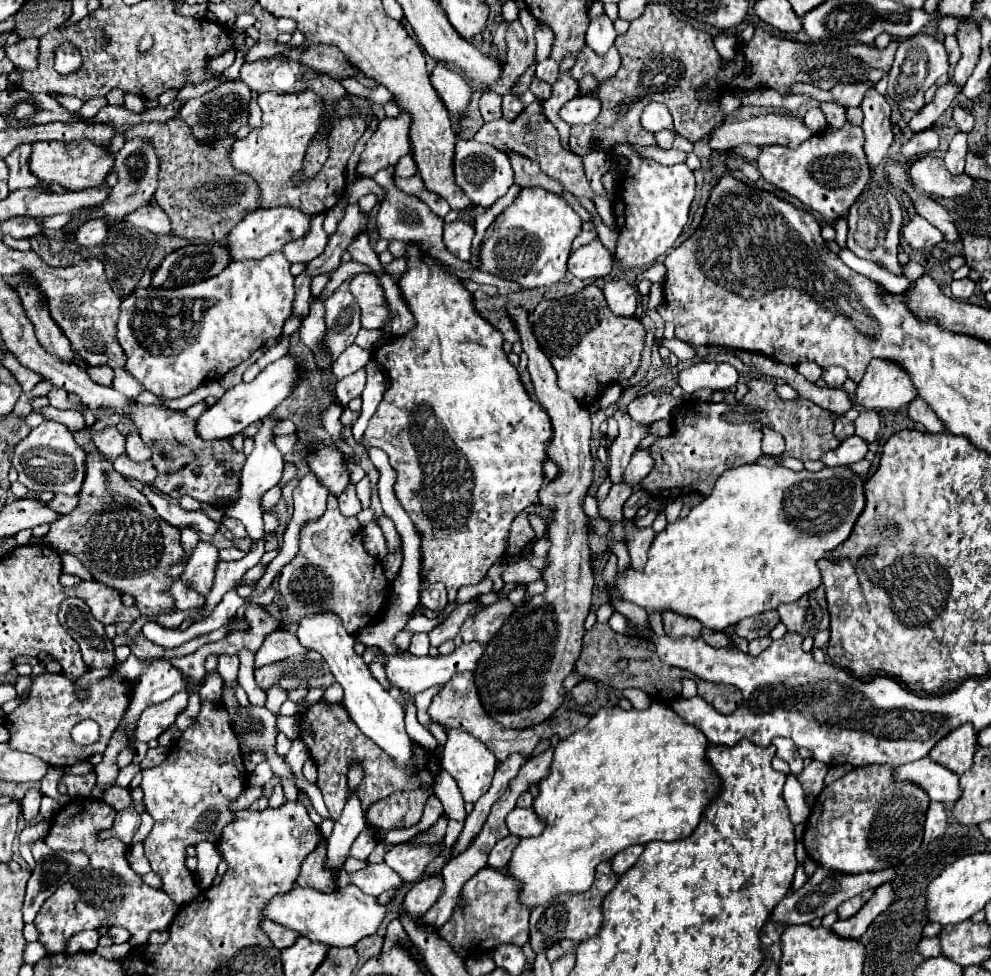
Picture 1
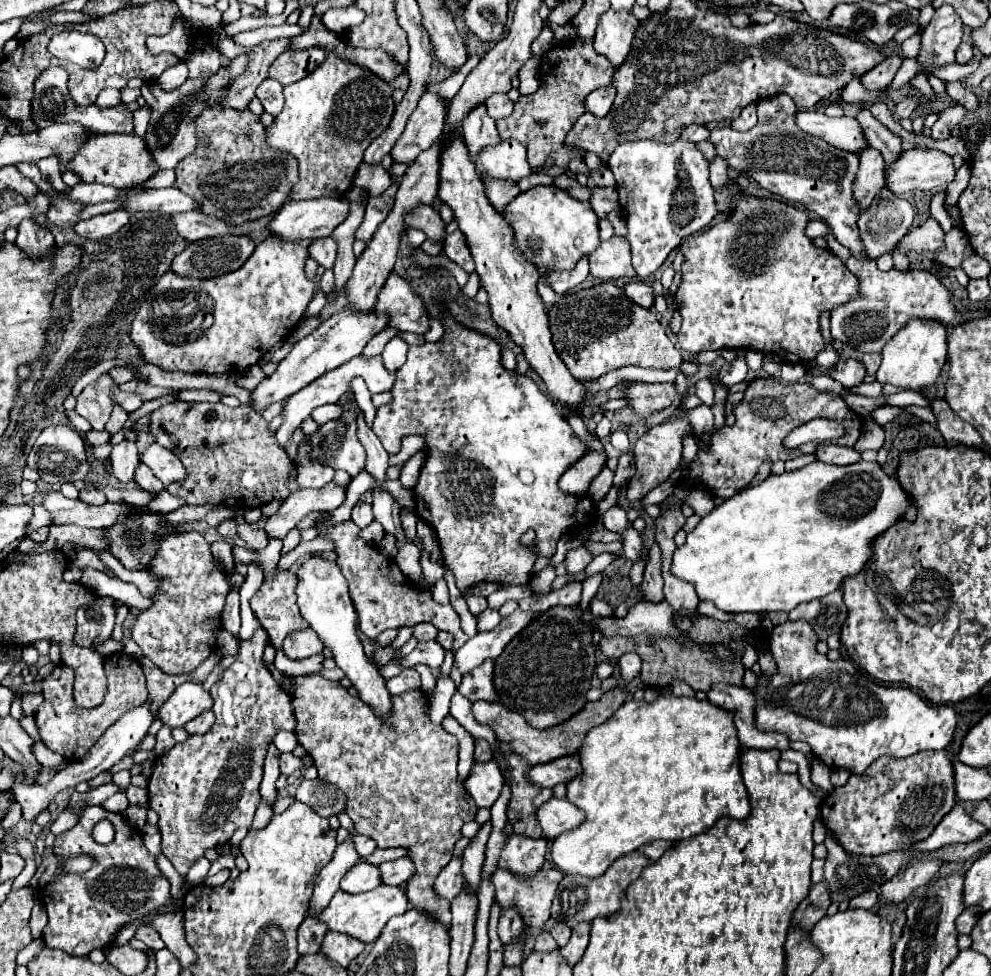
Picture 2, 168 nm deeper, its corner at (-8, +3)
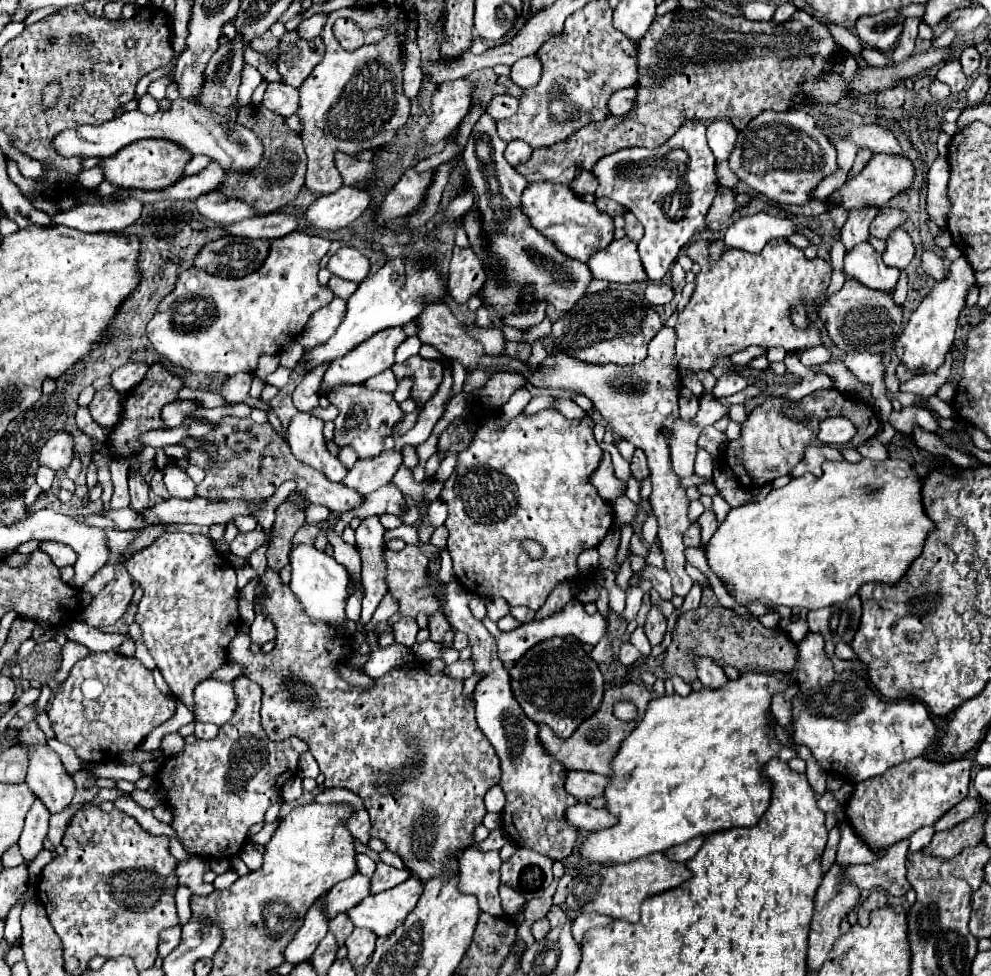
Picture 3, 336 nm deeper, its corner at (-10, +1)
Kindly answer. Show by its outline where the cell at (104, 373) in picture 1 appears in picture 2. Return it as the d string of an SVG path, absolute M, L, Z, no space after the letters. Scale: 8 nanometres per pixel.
M120 366L112 368L108 374L112 376L112 380L114 380L116 384L126 384L126 382L134 380L134 374L132 374L132 370L128 370L128 368L120 368Z

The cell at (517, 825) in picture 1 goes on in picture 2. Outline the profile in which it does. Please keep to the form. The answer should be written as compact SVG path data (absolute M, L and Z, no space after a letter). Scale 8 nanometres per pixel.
M552 798L546 804L542 804L542 810L538 810L538 822L542 826L542 832L548 840L554 840L562 832L574 830L584 822L584 812L580 812L572 802L566 798Z

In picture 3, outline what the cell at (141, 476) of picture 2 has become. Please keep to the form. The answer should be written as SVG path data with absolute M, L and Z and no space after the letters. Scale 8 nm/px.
M160 470L154 472L154 476L152 476L152 480L150 480L150 490L152 490L154 494L162 496L162 498L170 498L170 494L168 494L164 482L162 482L162 472L160 472Z

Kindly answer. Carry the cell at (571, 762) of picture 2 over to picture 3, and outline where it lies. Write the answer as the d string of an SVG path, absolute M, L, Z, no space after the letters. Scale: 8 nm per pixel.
M568 770L564 774L564 788L568 788L568 794L578 798L580 802L586 802L592 796L600 796L606 784L608 784L608 776L600 776L584 770Z

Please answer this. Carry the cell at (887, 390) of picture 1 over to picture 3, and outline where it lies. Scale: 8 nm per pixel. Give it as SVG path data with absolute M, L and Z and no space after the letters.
M960 256L956 262L952 262L950 274L942 282L936 282L934 290L922 300L922 304L916 308L916 312L910 316L908 324L904 326L904 332L900 334L894 346L894 354L898 356L900 364L908 366L908 370L912 370L918 376L932 374L944 364L946 354L954 340L958 314L966 302L966 290L972 284L974 284L974 270L968 264L968 260Z

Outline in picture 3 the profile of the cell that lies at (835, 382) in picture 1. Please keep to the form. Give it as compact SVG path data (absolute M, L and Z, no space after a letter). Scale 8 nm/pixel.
M848 352L842 362L862 384L872 386L872 394L876 398L875 406L878 409L879 418L882 422L886 422L890 412L892 412L892 404L886 396L888 390L882 382L882 376L884 376L882 356L870 354L870 352Z

